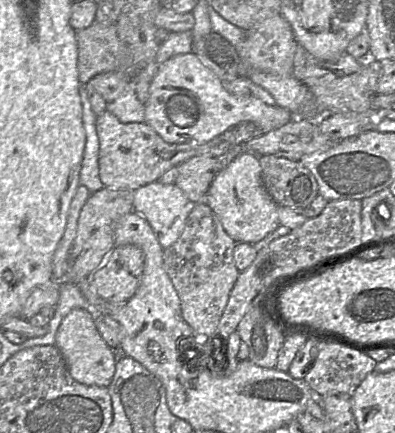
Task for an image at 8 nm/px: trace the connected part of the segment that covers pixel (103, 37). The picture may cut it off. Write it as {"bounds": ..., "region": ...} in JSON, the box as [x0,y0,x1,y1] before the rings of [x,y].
{"bounds":[76,21,125,84],"region":[[[93,21],[90,26],[76,30],[76,41],[80,84],[87,84],[100,73],[116,70],[121,55],[125,53],[116,24],[106,25]]]}

